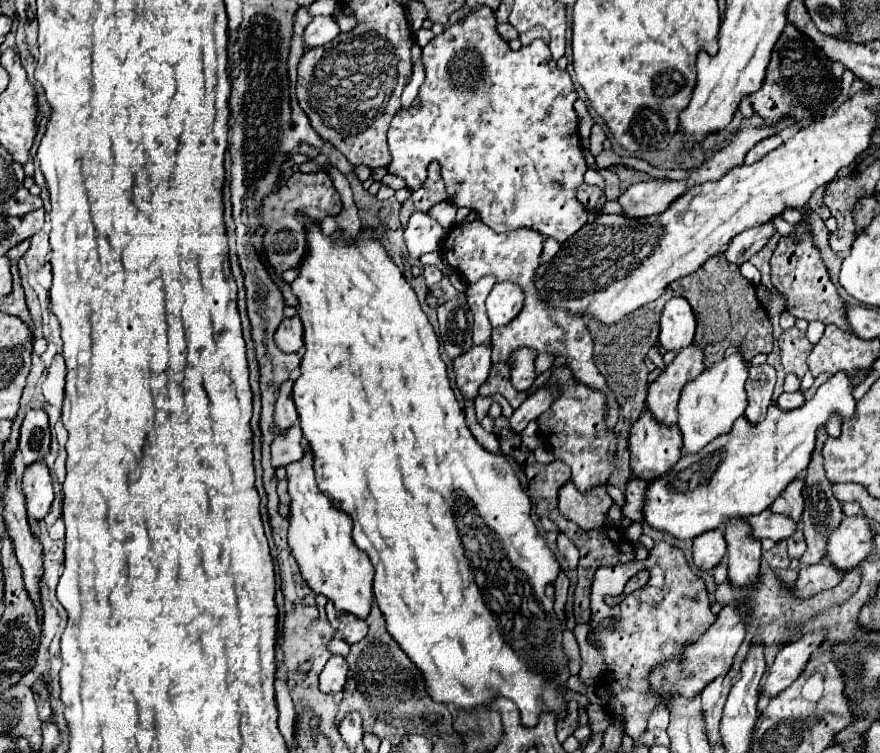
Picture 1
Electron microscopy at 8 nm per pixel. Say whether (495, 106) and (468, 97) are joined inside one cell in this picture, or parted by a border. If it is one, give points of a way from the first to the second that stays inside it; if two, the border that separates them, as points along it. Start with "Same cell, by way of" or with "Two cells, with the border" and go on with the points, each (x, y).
Same cell, by way of (489, 94)

